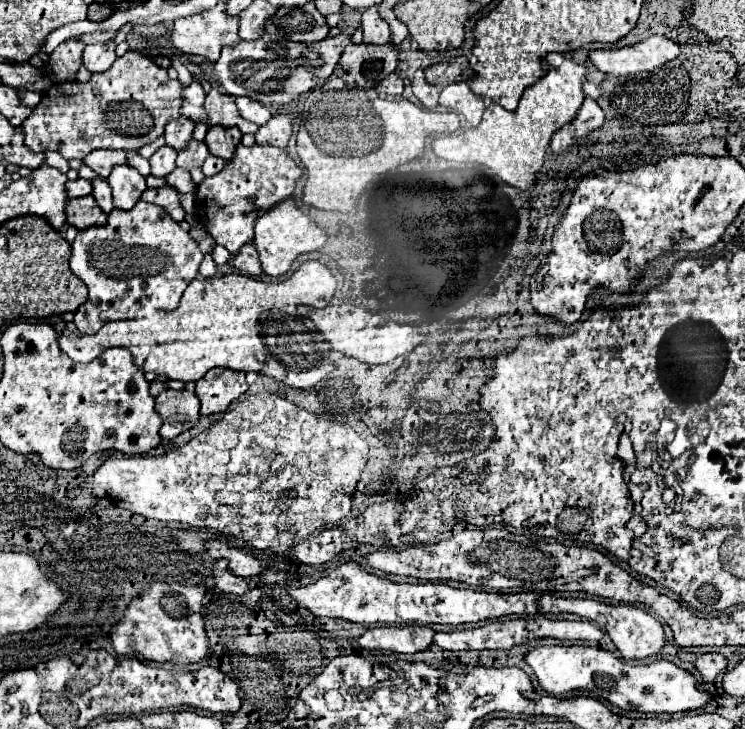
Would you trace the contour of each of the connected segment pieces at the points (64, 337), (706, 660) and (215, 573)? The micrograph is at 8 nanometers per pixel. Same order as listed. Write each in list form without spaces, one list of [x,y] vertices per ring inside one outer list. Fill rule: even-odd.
[[[318,260],[302,262],[300,268],[286,278],[286,282],[264,282],[242,274],[224,274],[212,278],[198,276],[188,284],[176,310],[158,310],[152,314],[152,320],[141,318],[106,322],[96,334],[76,334],[70,328],[64,328],[58,334],[58,344],[76,362],[90,362],[104,348],[126,348],[140,370],[182,382],[200,380],[210,368],[224,366],[230,370],[262,372],[294,388],[312,388],[316,382],[326,378],[332,364],[326,364],[326,372],[310,372],[322,358],[294,358],[294,370],[290,370],[288,364],[284,364],[284,354],[268,350],[264,344],[264,332],[258,328],[258,324],[264,322],[268,312],[274,310],[296,316],[296,306],[300,304],[324,308],[334,296],[334,290],[336,278]]]
[[[700,654],[694,664],[704,682],[714,682],[714,678],[726,670],[728,660],[722,654]]]
[[[218,558],[212,566],[212,578],[214,578],[214,592],[230,592],[230,594],[244,594],[248,590],[248,584],[244,578],[236,578],[228,570],[228,562],[224,558]]]

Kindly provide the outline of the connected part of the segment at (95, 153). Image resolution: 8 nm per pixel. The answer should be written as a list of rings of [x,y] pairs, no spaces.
[[[92,150],[92,154],[88,154],[88,158],[84,158],[84,164],[90,166],[98,176],[108,178],[112,166],[126,164],[126,152],[122,152],[122,150]]]

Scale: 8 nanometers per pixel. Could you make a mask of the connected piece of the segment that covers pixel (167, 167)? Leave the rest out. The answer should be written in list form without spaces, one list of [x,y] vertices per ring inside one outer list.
[[[162,146],[162,148],[158,148],[152,156],[150,156],[150,166],[152,166],[152,174],[154,176],[166,176],[168,172],[172,172],[172,168],[176,166],[174,164],[174,160],[176,160],[176,150],[172,150],[170,146]]]

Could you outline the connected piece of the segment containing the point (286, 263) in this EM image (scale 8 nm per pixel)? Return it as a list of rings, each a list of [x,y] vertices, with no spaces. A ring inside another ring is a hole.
[[[286,198],[284,202],[272,206],[272,210],[264,212],[260,218],[256,218],[254,226],[254,248],[260,258],[260,266],[268,276],[282,276],[288,272],[290,264],[298,254],[320,250],[326,242],[324,230],[320,230],[306,214],[300,212],[300,208],[294,204],[294,200]]]

